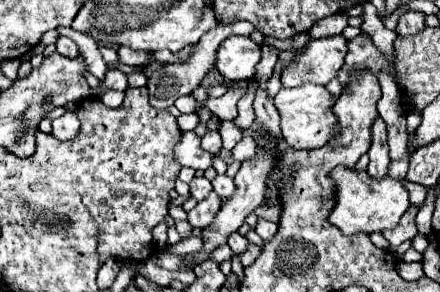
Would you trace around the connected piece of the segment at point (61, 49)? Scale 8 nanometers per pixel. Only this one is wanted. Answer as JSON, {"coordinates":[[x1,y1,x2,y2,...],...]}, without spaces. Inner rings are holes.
{"coordinates":[[59,37,57,43,55,43,55,47,57,47,57,53,61,53,61,55,65,55,65,57,75,57,75,55,79,55,77,45,75,45,69,37]]}

